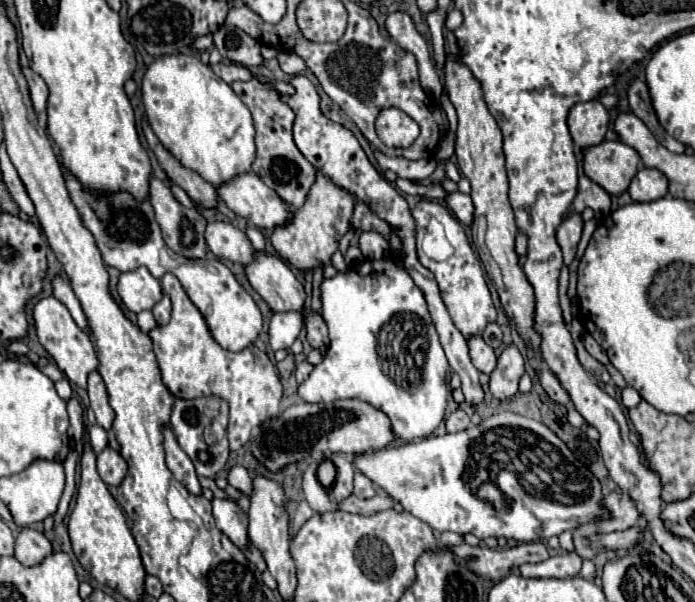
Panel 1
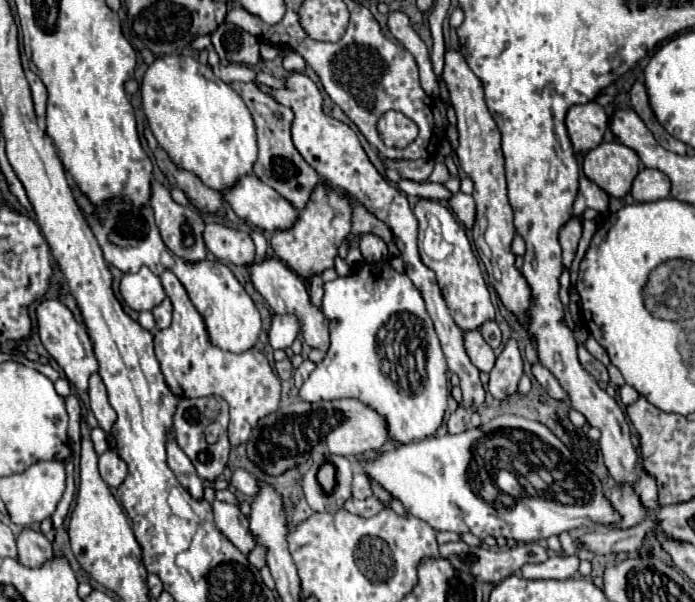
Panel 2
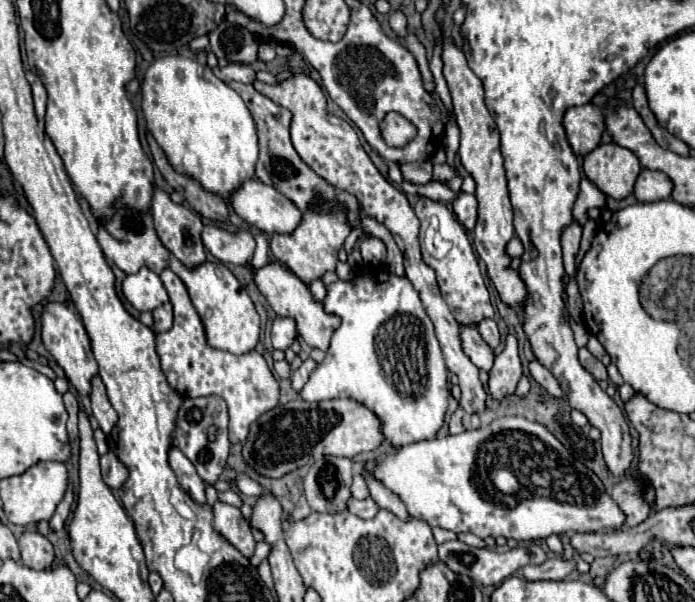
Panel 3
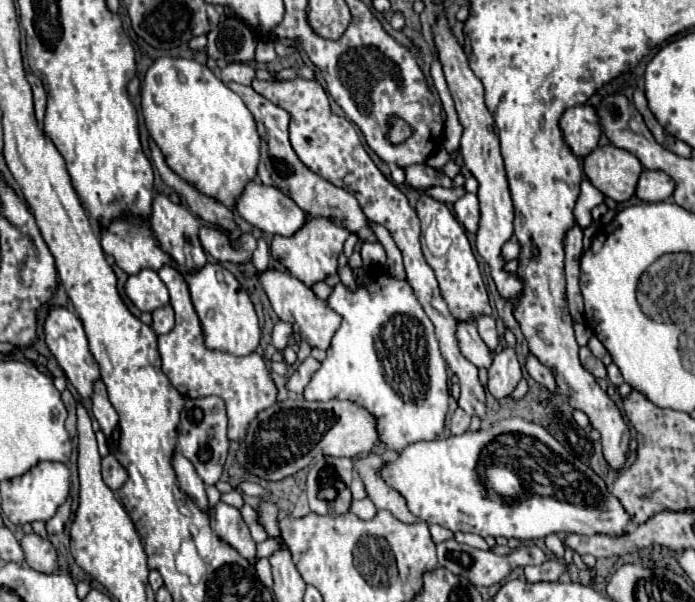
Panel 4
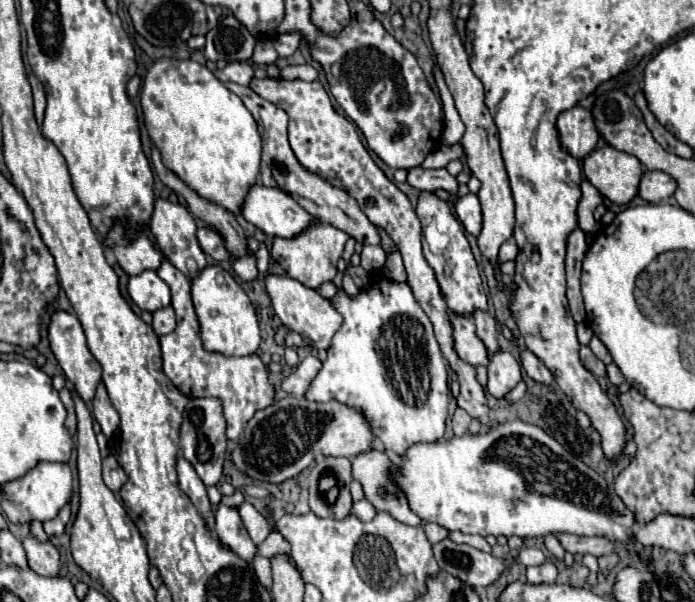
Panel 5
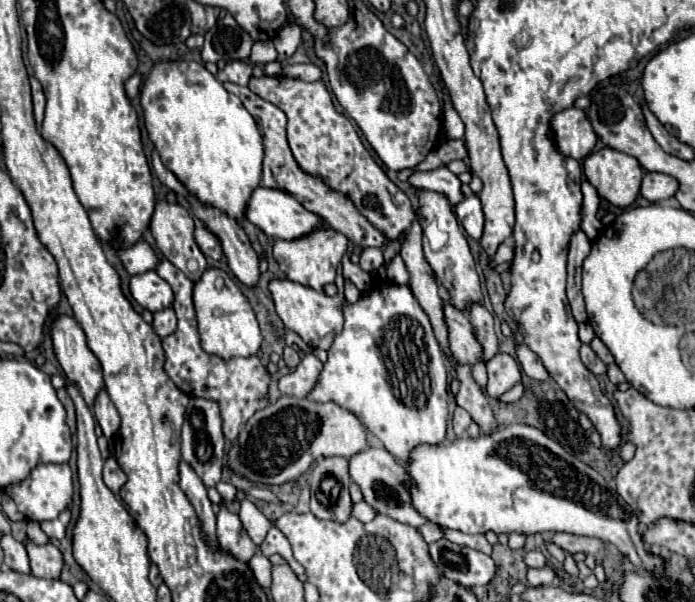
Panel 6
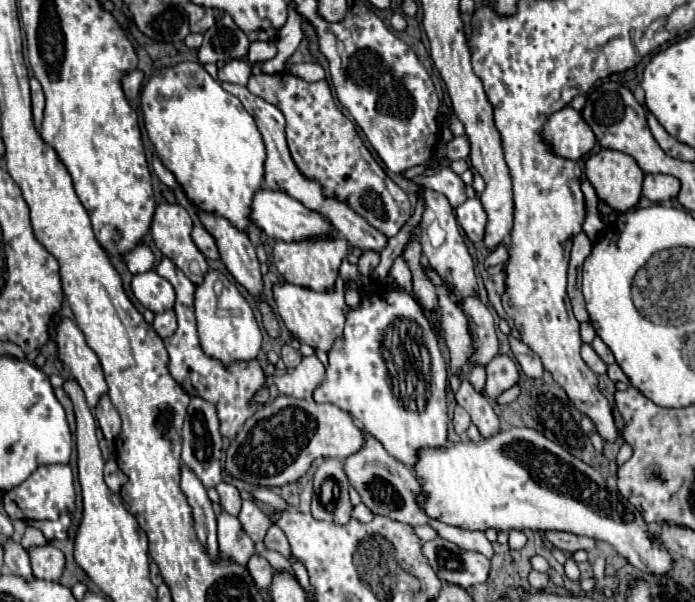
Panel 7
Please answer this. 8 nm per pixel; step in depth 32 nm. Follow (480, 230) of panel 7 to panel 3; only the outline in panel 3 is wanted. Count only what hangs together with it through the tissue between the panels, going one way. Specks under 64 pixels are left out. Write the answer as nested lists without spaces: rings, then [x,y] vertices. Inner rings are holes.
[[[458,194],[452,202],[452,210],[456,214],[456,218],[460,220],[460,224],[464,224],[468,230],[474,228],[476,224],[476,198],[474,194]]]

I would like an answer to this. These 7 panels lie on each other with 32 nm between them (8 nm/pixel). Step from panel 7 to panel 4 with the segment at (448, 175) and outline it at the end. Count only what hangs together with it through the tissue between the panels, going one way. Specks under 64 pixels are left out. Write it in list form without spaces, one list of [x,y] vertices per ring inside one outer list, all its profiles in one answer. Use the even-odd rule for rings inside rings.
[[[412,164],[412,166],[406,166],[404,172],[406,172],[406,182],[414,188],[428,188],[434,184],[452,188],[452,180],[448,176],[440,176],[428,164]]]

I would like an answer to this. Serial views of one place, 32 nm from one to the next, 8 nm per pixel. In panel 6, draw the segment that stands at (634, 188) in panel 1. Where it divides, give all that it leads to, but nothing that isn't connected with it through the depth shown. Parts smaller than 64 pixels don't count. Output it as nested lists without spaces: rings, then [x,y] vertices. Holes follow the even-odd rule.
[[[646,172],[640,186],[640,194],[648,202],[668,200],[676,194],[676,190],[678,190],[678,182],[672,176],[662,174],[662,172]]]

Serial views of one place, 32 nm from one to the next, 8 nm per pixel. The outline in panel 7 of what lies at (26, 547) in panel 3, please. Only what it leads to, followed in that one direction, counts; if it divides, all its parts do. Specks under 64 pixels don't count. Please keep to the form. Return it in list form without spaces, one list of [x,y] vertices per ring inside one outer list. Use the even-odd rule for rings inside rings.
[[[52,544],[32,546],[32,548],[28,548],[28,554],[30,554],[30,562],[32,562],[32,572],[36,578],[56,582],[62,576],[64,554],[58,548],[54,548]]]

